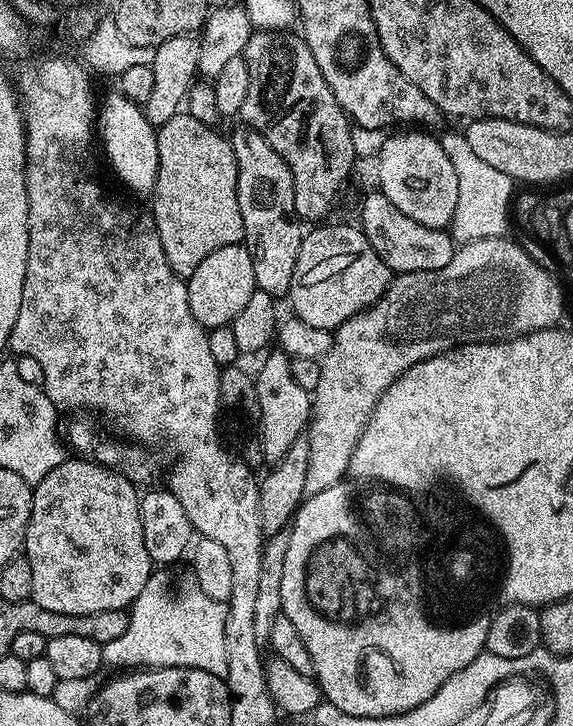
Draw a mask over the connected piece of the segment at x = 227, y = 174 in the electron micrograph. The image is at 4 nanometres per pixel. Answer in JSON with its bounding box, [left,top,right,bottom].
[150,110,244,278]

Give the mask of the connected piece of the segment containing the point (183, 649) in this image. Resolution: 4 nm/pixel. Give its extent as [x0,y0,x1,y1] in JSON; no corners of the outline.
[103,574,227,678]

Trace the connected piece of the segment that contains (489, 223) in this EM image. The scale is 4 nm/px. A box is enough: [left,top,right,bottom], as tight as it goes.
[439,131,514,245]

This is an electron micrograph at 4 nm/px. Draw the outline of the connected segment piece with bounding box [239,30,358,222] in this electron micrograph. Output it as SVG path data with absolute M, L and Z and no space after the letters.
M267 30L253 31L250 42L244 48L243 58L246 62L246 70L250 74L250 86L246 90L246 102L242 102L240 107L239 119L243 121L247 127L258 130L258 134L262 134L262 138L266 138L266 142L270 142L270 146L274 146L274 150L278 150L278 154L282 154L282 158L286 162L286 166L290 166L292 177L294 178L294 206L296 214L301 221L316 220L312 222L324 222L329 219L328 216L332 212L332 207L336 204L336 199L340 196L340 191L344 188L344 183L348 180L348 175L352 172L352 163L358 160L356 151L354 150L354 142L352 141L353 125L350 123L347 114L342 110L342 106L334 98L334 94L330 90L330 86L326 86L326 78L322 78L322 70L318 70L318 62L314 62L314 54L310 54L310 46L306 46L306 42L299 36L291 36L293 33L288 30L279 32L270 32Z

